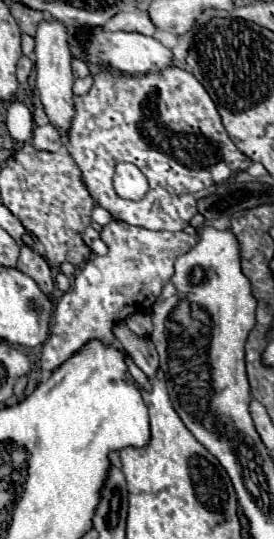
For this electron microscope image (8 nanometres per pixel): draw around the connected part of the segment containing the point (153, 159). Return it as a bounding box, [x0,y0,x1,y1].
[66,66,250,230]

